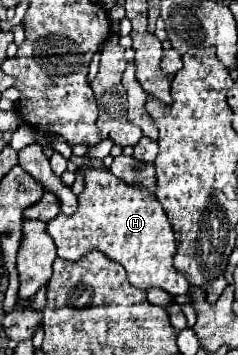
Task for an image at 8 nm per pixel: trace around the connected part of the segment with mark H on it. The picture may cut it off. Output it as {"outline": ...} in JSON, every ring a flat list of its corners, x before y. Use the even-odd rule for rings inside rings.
{"outline":[[109,169,87,171,85,191,79,195,77,213,71,217,57,215,47,223,47,231,55,239,57,253,63,259,75,261,87,251,99,249,107,257,119,261,125,267,129,281,143,291,147,287,159,287,169,295,185,295,189,289,183,273,173,267,177,253,175,235,161,203,147,191,125,185,111,175]]}

